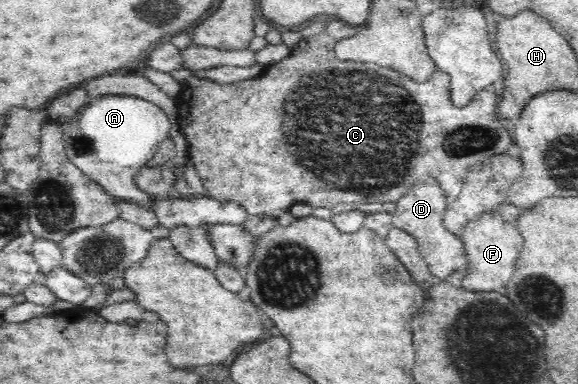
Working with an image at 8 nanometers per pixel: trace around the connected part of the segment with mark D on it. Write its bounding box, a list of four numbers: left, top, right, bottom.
[392,175,468,280]

